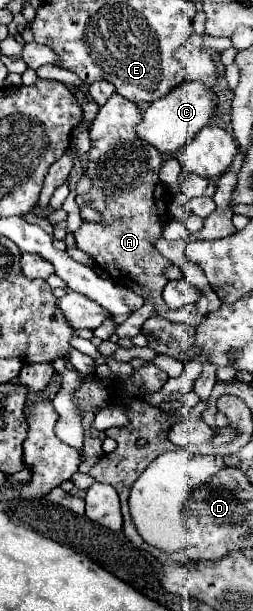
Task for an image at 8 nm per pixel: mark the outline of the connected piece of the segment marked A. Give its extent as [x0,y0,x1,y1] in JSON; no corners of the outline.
[74,93,206,339]

